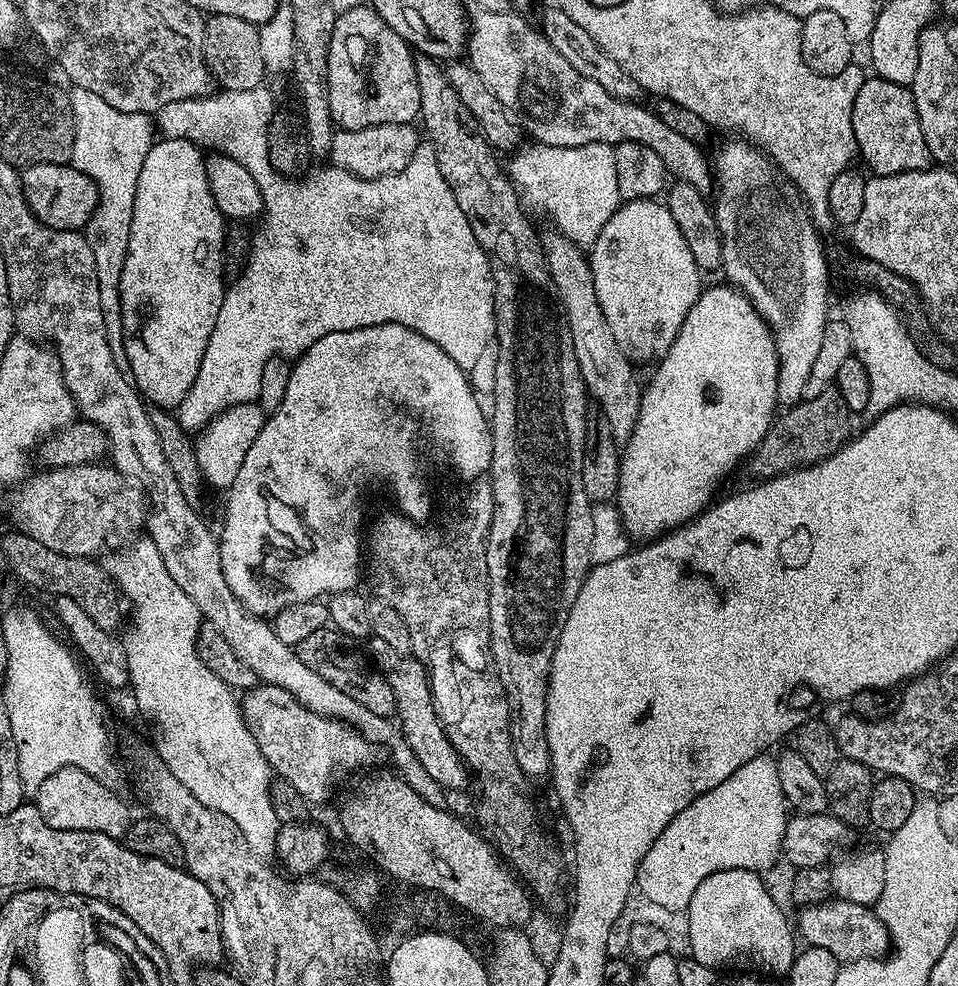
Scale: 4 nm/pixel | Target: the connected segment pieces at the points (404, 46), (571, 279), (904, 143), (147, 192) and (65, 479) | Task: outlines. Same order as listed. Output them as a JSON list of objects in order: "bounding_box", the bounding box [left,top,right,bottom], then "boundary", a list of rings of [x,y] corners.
[{"bounding_box":[328,3,420,130],"boundary":[[[367,3],[336,17],[328,55],[328,105],[333,125],[340,130],[410,124],[420,115],[413,49]]]},{"bounding_box":[540,230,641,442],"boundary":[[[559,230],[540,232],[540,241],[544,247],[544,257],[550,270],[550,278],[556,287],[556,299],[564,309],[568,320],[570,338],[574,342],[574,358],[578,362],[580,377],[591,399],[600,403],[603,423],[610,426],[612,439],[617,442],[627,441],[634,430],[638,410],[640,409],[641,385],[636,385],[636,372],[633,361],[614,342],[610,334],[610,325],[602,306],[598,306],[598,294],[594,290],[594,274],[589,257],[581,245],[568,240]]]},{"bounding_box":[852,74,934,176],"boundary":[[[875,74],[869,75],[862,82],[862,90],[858,90],[858,98],[854,98],[852,125],[856,139],[856,151],[859,159],[868,163],[867,171],[877,176],[893,176],[903,172],[920,172],[924,168],[933,167],[934,161],[926,146],[926,138],[922,134],[922,126],[918,122],[918,110],[914,106],[911,87],[890,82]]]},{"bounding_box":[122,138,226,410],"boundary":[[[160,138],[153,143],[146,162],[142,162],[142,174],[138,174],[130,246],[122,266],[122,330],[130,379],[149,405],[169,410],[186,398],[190,386],[194,386],[194,378],[198,378],[202,354],[206,354],[210,334],[214,334],[214,322],[218,322],[218,310],[222,310],[226,291],[226,217],[218,210],[214,194],[210,194],[205,159],[205,153],[190,141]]]},{"bounding_box":[12,462,148,558],"boundary":[[[104,462],[40,470],[37,476],[29,475],[23,484],[15,485],[12,494],[12,516],[20,527],[17,529],[67,556],[92,558],[103,548],[119,550],[145,531],[148,519],[143,491]]]}]

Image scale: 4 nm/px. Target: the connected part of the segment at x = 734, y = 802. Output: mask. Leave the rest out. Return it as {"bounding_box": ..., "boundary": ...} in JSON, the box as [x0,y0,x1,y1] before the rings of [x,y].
{"bounding_box":[635,754,784,913],"boundary":[[[765,754],[756,756],[746,766],[734,770],[726,782],[714,786],[714,790],[703,792],[696,797],[673,818],[658,834],[658,838],[650,850],[646,850],[644,861],[636,875],[635,887],[644,891],[644,896],[652,904],[665,908],[668,912],[683,913],[688,907],[690,898],[694,898],[694,890],[710,874],[718,874],[718,870],[750,870],[763,873],[778,860],[781,829],[776,828],[776,800],[784,800],[782,782],[778,782],[778,770],[775,759]]]}

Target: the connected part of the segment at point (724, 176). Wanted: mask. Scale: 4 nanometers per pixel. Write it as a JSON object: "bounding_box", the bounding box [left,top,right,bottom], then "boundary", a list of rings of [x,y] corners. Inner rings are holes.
{"bounding_box":[710,138,830,406],"boundary":[[[732,138],[736,140],[728,140],[713,155],[710,160],[710,167],[714,177],[714,193],[716,192],[716,200],[714,199],[714,215],[716,225],[720,231],[720,241],[722,242],[722,265],[723,279],[727,281],[733,288],[739,288],[744,293],[744,297],[754,306],[754,310],[758,310],[758,314],[768,323],[768,328],[772,332],[772,337],[776,343],[776,353],[780,359],[778,366],[778,401],[784,406],[795,406],[800,403],[804,391],[806,390],[806,378],[810,378],[810,366],[814,366],[814,358],[818,355],[820,343],[822,343],[822,330],[830,319],[828,313],[828,260],[824,257],[824,244],[821,233],[812,222],[812,214],[808,210],[808,205],[803,196],[800,195],[799,188],[780,171],[775,160],[768,155],[767,152],[761,150],[757,145],[743,139]]]}

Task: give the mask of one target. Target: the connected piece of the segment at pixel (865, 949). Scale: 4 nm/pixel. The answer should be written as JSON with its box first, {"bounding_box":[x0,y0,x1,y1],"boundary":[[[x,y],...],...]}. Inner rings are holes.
{"bounding_box":[794,898,889,963],"boundary":[[[829,898],[821,903],[805,905],[799,912],[801,914],[794,920],[794,928],[801,939],[804,938],[809,947],[830,951],[841,963],[879,959],[889,951],[888,924],[865,904]]]}

